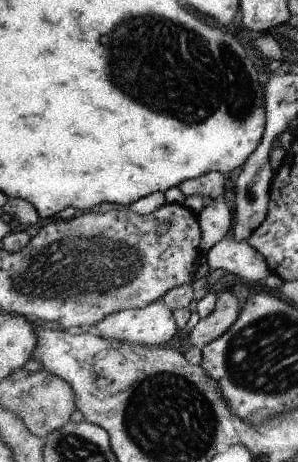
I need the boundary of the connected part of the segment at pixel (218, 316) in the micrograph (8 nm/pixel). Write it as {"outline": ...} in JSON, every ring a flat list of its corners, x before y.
{"outline":[[229,291,218,293,217,309,209,317,201,318,187,336,185,347,201,348,221,337,233,325,240,312,240,305]]}

